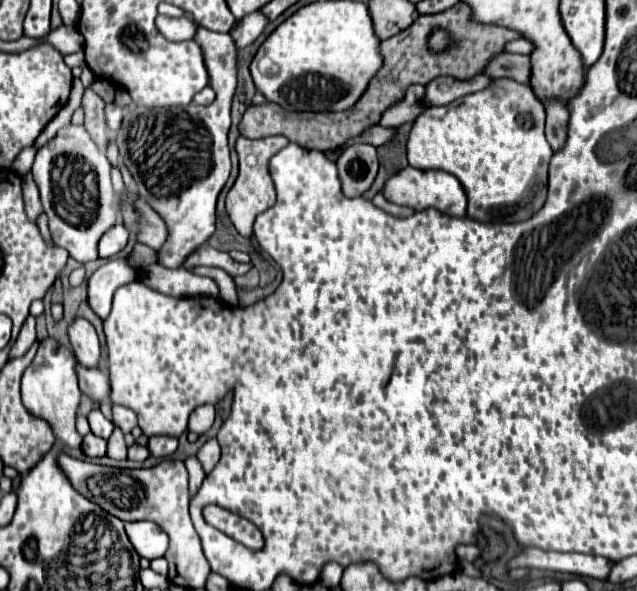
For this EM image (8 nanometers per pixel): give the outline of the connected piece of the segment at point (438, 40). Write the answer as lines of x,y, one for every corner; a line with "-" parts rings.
447,31
431,33
431,37
429,37
429,45
431,45
431,49
435,49
435,51
443,51
443,47
449,45
449,33
447,33

